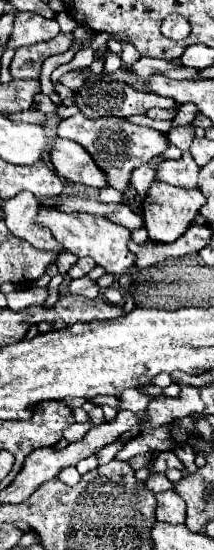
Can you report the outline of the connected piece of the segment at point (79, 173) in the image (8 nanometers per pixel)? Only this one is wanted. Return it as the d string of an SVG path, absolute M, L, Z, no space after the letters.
M55 138L51 148L51 162L61 178L87 184L93 188L107 186L107 174L99 170L99 166L95 166L93 158L77 142Z

